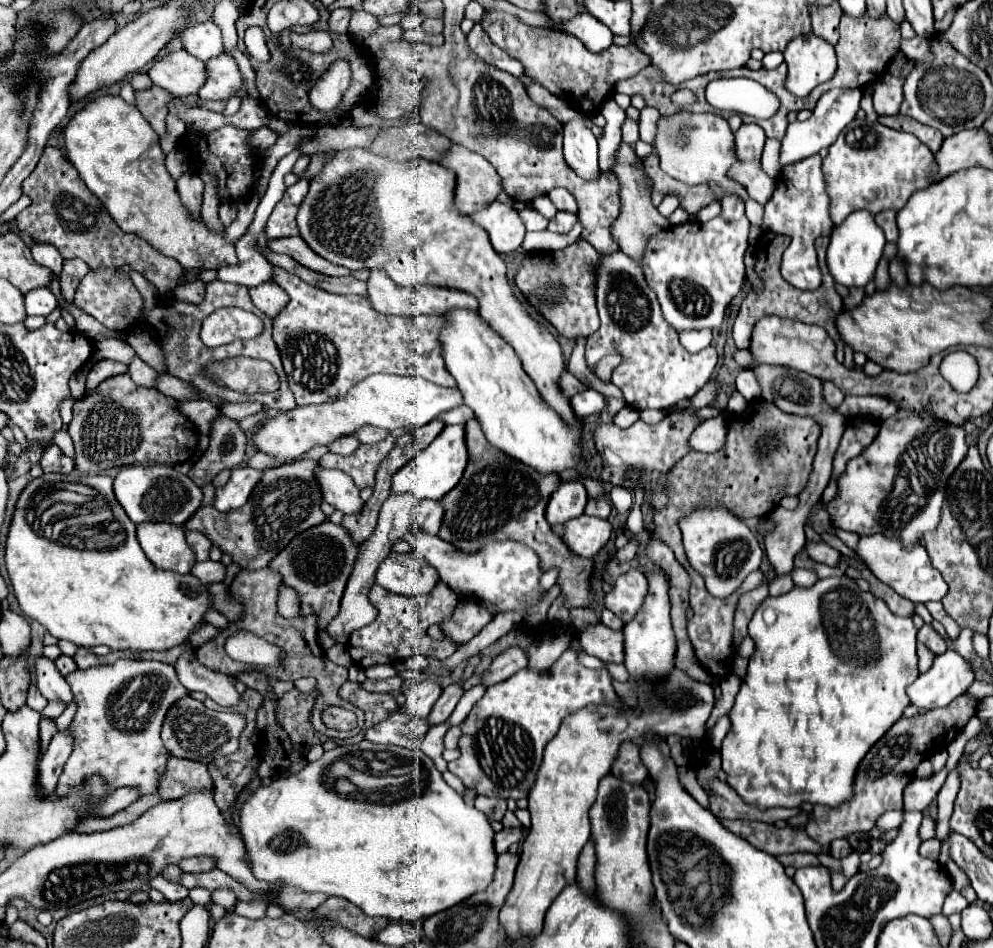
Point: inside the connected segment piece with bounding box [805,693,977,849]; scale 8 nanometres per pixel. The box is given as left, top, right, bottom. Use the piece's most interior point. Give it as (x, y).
(884, 773)

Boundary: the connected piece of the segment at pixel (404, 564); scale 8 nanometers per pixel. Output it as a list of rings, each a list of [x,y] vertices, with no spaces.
[[[391,551],[389,557],[377,569],[377,585],[397,595],[429,595],[429,591],[433,591],[437,583],[439,573],[415,551]]]

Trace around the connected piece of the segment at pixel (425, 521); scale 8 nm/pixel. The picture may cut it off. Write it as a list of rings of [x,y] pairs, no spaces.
[[[421,499],[421,503],[413,507],[412,521],[417,527],[423,527],[427,533],[437,535],[441,521],[443,521],[443,511],[441,511],[441,499]]]

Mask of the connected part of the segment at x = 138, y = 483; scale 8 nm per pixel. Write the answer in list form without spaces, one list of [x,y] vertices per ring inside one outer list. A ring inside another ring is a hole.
[[[131,465],[117,473],[113,481],[113,491],[125,513],[135,525],[141,523],[173,523],[185,525],[185,519],[201,507],[201,489],[183,473],[167,465]]]

